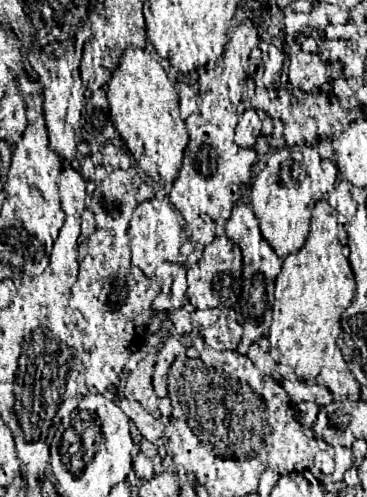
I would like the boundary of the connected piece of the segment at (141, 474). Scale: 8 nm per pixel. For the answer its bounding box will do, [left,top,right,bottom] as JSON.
[132,454,152,480]

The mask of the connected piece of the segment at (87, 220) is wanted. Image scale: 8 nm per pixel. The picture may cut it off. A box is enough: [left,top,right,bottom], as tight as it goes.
[82,208,96,238]

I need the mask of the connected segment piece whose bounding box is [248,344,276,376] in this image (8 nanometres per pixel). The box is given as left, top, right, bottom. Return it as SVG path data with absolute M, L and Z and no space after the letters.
M252 344L250 350L248 350L248 354L250 354L250 360L252 360L252 364L256 368L260 368L268 376L276 376L276 364L272 362L272 358L266 352L258 350L258 344Z

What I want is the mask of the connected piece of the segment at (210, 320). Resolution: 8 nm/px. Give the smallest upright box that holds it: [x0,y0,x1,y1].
[192,308,220,328]

